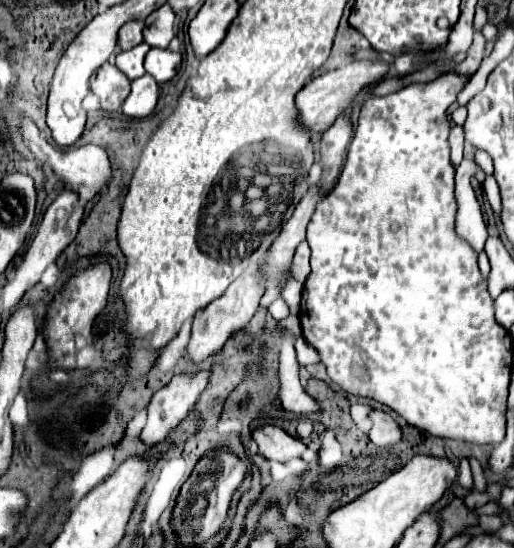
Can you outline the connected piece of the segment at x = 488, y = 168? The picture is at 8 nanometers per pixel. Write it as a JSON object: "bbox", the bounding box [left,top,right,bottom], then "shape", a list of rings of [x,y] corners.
{"bbox":[474,149,494,175],"shape":[[[476,149],[476,153],[474,153],[474,161],[484,169],[484,173],[486,173],[486,175],[492,175],[494,167],[492,167],[492,159],[490,159],[490,155],[488,155],[486,151]]]}

